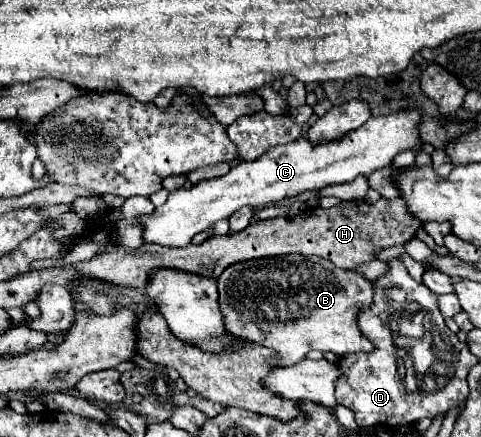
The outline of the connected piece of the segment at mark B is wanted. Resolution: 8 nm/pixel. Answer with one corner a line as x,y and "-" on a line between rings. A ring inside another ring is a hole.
282,255
272,259
252,259
244,263
234,263
218,277
218,289
220,309
226,317
228,331
236,337
274,349
278,353
274,359
276,365
296,365
312,349
332,351
338,357
344,357
348,353
374,351
372,341
366,339
358,327
360,311
372,305
374,283
358,271
338,269
330,259

